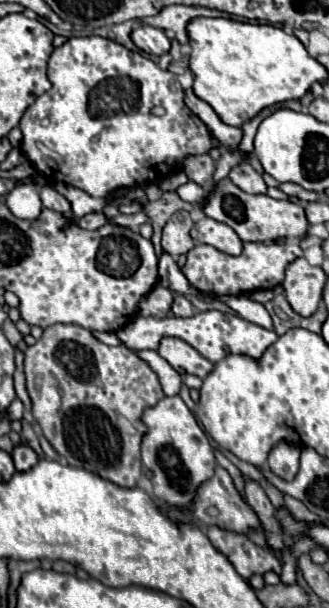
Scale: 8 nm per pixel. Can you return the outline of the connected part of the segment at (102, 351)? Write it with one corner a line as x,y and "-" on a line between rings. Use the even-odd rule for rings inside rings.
56,323
44,329
40,341
28,347
24,355
24,375
32,399
32,415
50,445
68,461
68,465
96,473
118,487
134,489
144,473
140,459
142,435
146,435
142,411
146,411
146,407
154,407
154,403
164,397
154,371
128,347
108,347
94,339
88,329
78,325

